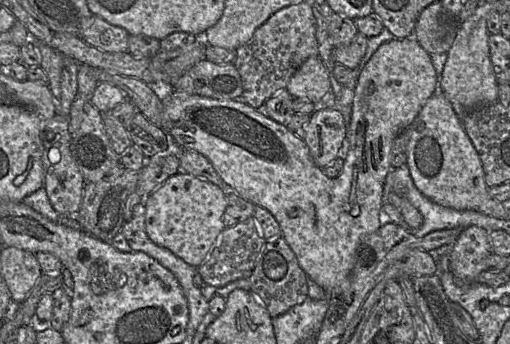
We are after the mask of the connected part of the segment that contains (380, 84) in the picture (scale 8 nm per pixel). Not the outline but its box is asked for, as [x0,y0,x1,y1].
[157,37,439,296]

